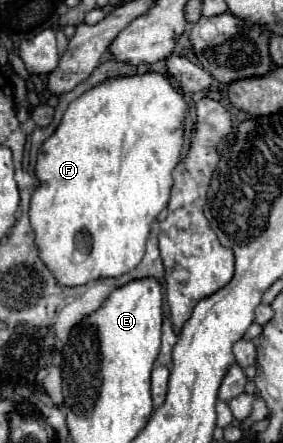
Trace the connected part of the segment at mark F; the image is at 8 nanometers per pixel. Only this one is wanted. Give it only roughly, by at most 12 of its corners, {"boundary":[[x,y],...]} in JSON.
{"boundary":[[161,73],[69,103],[29,207],[57,285],[139,265],[181,161]]}

